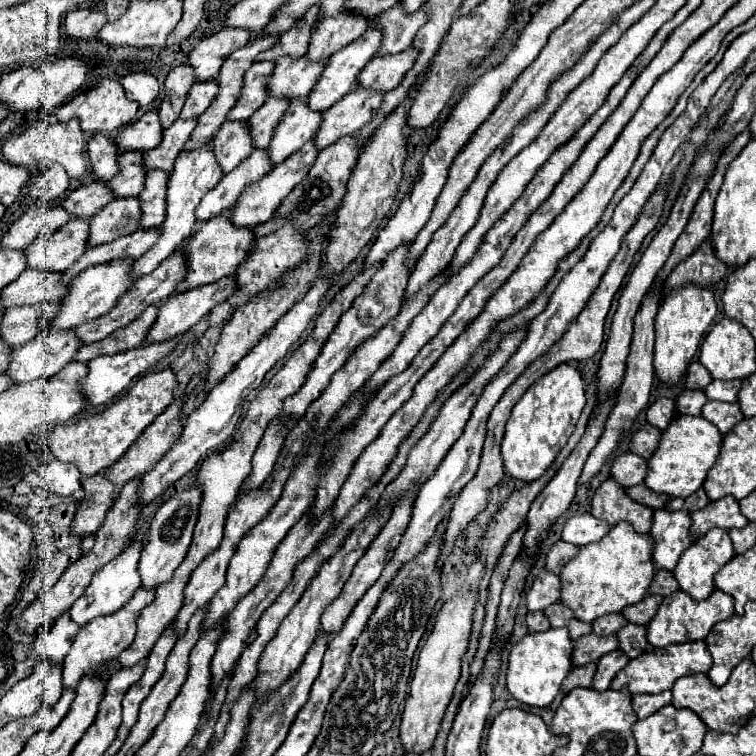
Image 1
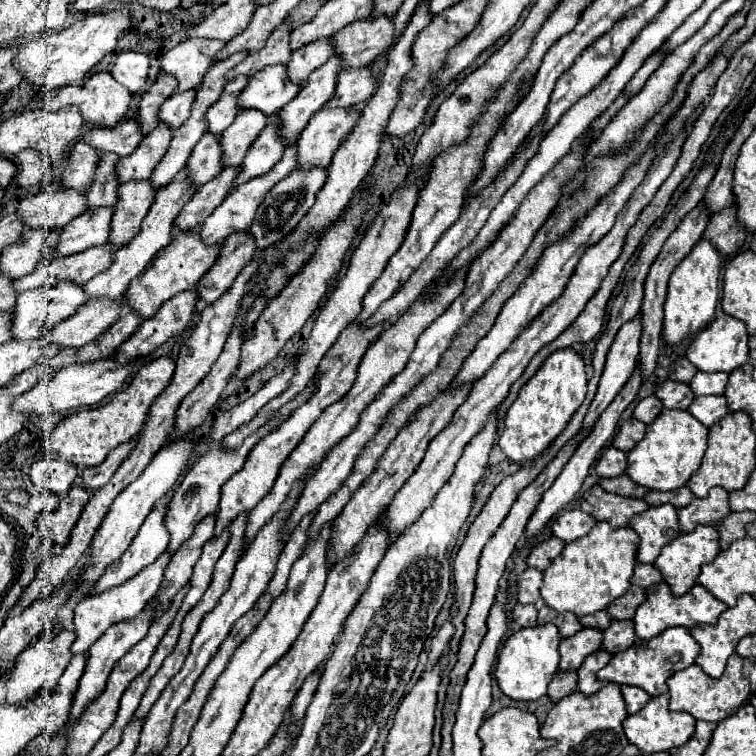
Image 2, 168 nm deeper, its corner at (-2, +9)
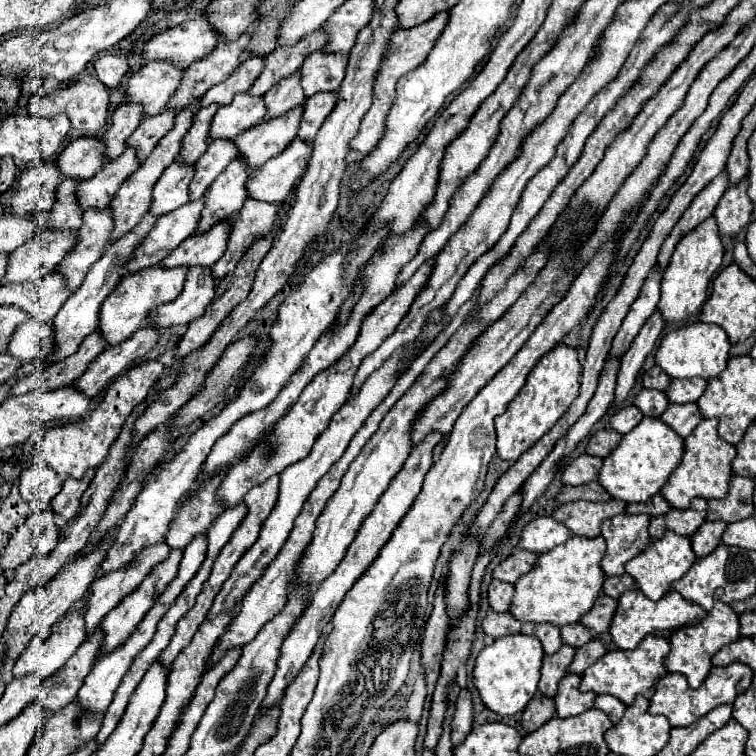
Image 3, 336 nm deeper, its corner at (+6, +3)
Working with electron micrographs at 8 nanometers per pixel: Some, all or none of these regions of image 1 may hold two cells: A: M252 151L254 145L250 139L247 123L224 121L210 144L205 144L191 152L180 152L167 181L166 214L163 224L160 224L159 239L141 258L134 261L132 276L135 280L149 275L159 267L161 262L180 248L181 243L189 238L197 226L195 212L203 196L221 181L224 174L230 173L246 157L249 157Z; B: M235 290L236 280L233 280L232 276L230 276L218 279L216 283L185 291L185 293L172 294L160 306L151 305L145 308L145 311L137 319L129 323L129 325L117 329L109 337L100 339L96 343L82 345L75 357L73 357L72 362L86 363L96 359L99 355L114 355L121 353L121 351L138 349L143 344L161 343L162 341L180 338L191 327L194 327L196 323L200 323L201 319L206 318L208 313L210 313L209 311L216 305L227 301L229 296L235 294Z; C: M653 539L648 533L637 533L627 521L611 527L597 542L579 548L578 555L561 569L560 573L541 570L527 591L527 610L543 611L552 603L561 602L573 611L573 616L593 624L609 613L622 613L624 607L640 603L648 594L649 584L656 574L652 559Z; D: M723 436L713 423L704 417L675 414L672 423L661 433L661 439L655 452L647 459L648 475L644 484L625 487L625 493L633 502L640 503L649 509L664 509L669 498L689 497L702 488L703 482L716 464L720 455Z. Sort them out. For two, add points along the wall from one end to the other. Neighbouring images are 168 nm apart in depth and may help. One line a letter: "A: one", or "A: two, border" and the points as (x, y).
A: two, border (211, 143), (216, 162), (224, 173)
B: two, border (158, 306), (158, 313), (148, 329), (144, 343)
C: two, border (558, 573), (559, 587), (560, 601)
D: two, border (643, 484), (652, 490), (664, 493), (670, 497)

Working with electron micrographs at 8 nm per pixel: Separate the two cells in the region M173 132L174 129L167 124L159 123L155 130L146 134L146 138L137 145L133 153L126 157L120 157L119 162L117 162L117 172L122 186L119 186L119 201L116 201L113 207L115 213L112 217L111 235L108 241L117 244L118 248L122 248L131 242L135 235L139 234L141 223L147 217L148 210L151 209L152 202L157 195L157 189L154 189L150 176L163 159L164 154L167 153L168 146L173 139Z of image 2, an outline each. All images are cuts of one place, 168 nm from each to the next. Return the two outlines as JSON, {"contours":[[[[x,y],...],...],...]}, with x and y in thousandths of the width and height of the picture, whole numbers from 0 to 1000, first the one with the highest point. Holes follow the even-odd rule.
{"contours":[[[[210,163],[205,172],[181,192],[179,200],[155,214],[155,228],[160,242],[173,238],[198,237],[202,225],[210,218],[229,184],[230,171]]],[[[198,237],[173,238],[157,246],[157,266],[153,266],[147,294],[144,320],[161,328],[173,320],[187,304],[187,295],[194,287],[208,258]]]]}

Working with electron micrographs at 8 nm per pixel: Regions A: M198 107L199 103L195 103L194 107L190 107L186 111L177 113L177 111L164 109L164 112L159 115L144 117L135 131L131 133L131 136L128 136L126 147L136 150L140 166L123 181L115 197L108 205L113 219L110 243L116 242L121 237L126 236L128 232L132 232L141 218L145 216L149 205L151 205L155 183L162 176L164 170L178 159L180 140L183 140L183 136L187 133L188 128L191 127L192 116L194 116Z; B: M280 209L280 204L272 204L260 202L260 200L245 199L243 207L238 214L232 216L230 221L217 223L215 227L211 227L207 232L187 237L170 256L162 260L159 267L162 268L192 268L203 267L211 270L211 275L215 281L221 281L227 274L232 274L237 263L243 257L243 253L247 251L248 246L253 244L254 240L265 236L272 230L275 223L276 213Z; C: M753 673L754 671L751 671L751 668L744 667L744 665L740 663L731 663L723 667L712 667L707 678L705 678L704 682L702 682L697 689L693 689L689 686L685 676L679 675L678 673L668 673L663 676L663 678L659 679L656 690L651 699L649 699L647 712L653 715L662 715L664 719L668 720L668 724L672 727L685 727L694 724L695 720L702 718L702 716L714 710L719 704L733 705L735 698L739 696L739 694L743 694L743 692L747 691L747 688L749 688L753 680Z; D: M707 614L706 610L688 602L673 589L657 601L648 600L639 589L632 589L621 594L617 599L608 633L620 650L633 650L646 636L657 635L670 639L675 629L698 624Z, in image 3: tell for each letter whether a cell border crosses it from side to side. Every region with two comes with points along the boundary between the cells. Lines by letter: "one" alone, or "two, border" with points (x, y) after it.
A: two, border (177, 113), (173, 125), (140, 163)
B: two, border (228, 221), (226, 246), (210, 269)
C: one
D: one

